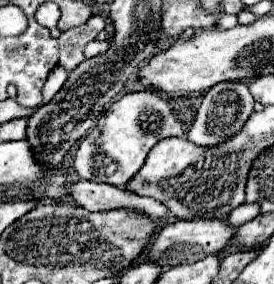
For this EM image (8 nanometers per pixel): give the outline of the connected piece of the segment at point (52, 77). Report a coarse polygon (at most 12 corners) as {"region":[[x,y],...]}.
{"region":[[55,66],[43,90],[43,102],[51,100],[67,80],[67,70]]}

